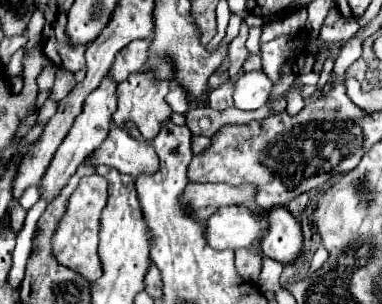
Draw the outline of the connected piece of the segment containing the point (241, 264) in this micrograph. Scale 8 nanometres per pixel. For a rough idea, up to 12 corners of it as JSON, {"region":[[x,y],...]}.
{"region":[[260,247],[236,251],[236,271],[248,283],[258,281]]}

